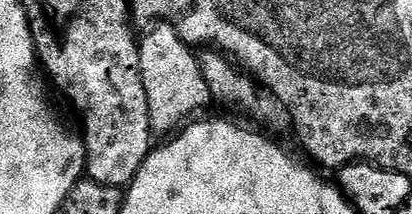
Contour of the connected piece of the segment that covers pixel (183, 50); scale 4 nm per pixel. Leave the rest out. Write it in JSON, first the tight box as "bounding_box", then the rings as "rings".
{"bounding_box":[138,23,213,135],"rings":[[[156,23],[145,33],[148,34],[144,38],[141,36],[138,44],[140,46],[140,74],[142,75],[142,87],[146,87],[150,127],[153,134],[172,135],[181,128],[180,117],[195,118],[203,114],[200,112],[207,105],[213,104],[210,87],[206,79],[202,79],[199,56],[194,52],[193,46],[187,45],[180,38],[173,25]]]}

